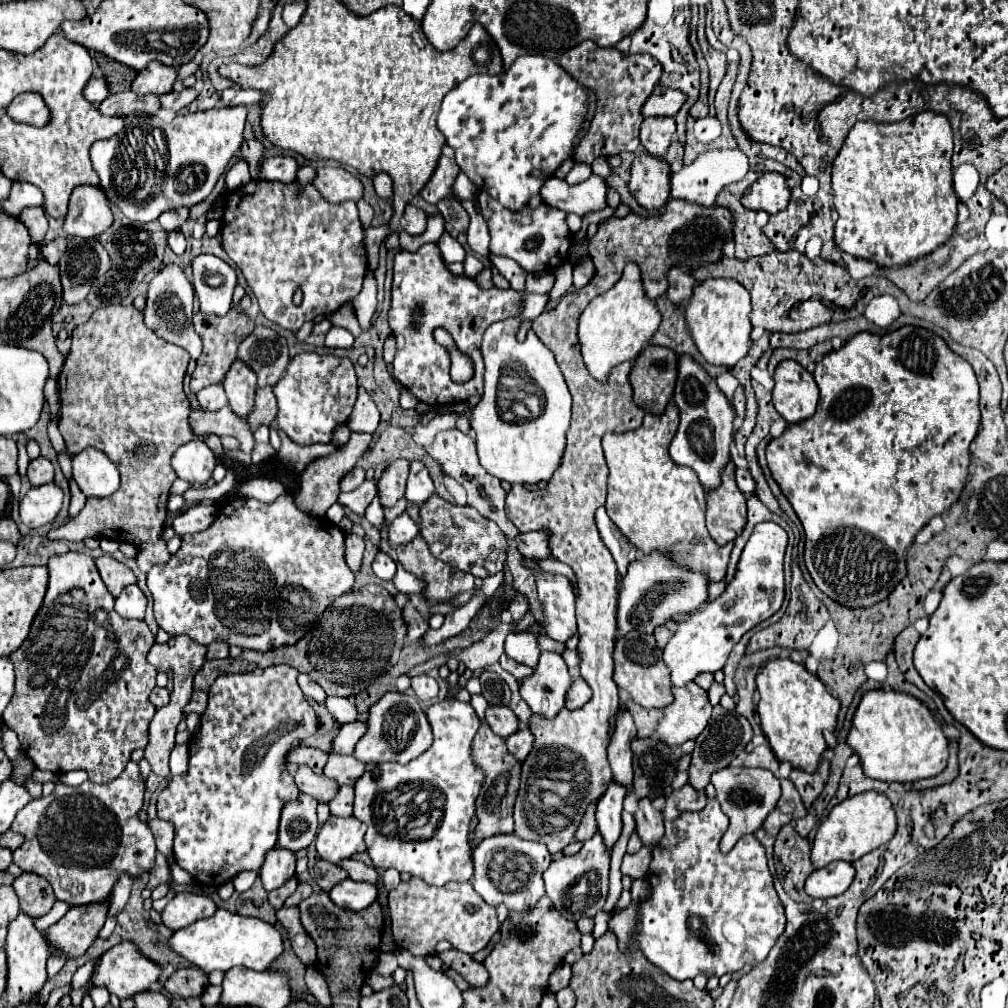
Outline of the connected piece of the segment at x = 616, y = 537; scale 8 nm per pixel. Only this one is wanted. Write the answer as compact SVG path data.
M599 507L595 513L595 523L599 529L599 535L603 539L603 543L607 545L607 549L611 551L615 563L617 563L617 571L621 577L625 577L627 567L631 561L635 561L635 545L629 543L629 539L619 531L619 527L615 527L615 523L609 519L605 507Z

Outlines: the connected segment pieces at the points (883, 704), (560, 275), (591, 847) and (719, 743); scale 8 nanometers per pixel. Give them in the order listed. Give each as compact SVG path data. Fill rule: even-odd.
M867 691L851 721L847 745L859 755L863 773L879 781L913 783L935 777L947 767L947 737L931 711L915 697L899 691Z
M561 265L561 267L555 271L555 285L553 285L551 293L549 293L549 299L561 297L561 295L565 295L565 293L571 289L571 285L573 285L573 281L571 281L571 271L573 271L571 265Z
M599 833L587 839L579 853L571 857L559 855L559 859L551 861L547 873L543 873L545 891L547 897L553 901L555 909L563 917L571 921L579 921L581 917L595 917L595 913L603 909L609 889L609 861L611 861L611 853L603 849L603 839L599 837Z
M715 705L707 729L695 739L695 751L691 755L691 767L689 767L689 783L695 789L705 789L711 773L727 767L745 749L751 737L753 737L751 723L743 715L739 715L737 711L727 711L721 705Z

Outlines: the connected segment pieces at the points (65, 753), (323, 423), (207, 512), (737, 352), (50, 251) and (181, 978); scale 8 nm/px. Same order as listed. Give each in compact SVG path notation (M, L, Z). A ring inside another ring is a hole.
M65 553L65 555L53 555L47 563L47 569L49 569L49 585L47 585L47 593L45 593L45 599L43 599L43 605L41 609L37 611L35 619L33 619L33 625L31 625L31 631L27 635L27 639L21 643L21 647L17 651L13 651L9 655L13 667L15 667L15 693L13 693L13 699L9 701L5 713L3 713L3 723L13 729L21 741L21 747L23 747L23 753L35 763L37 769L41 771L51 771L51 773L67 773L67 771L73 771L73 769L83 769L89 773L89 781L93 783L109 783L111 779L119 777L121 771L125 769L127 761L129 761L129 755L135 751L135 749L143 749L147 745L147 725L151 723L153 715L155 715L155 707L151 705L149 701L149 693L155 689L155 677L157 677L157 669L153 669L149 663L147 663L147 653L149 649L153 647L155 643L155 637L153 633L149 631L147 623L145 621L137 621L137 619L123 619L115 613L113 609L113 597L111 593L107 591L107 587L103 585L101 577L99 577L99 571L95 567L95 561L85 555L85 553ZM61 689L61 691L71 691L71 693L61 693L61 697L53 697L55 691ZM85 689L85 699L79 701L79 691Z
M299 353L273 387L279 403L277 425L299 445L329 443L337 423L347 421L357 399L357 375L349 359L317 353Z
M193 505L189 509L185 509L183 513L179 513L173 521L173 529L177 535L185 535L185 533L197 533L207 529L213 521L215 521L215 507L205 507L205 505Z
M707 279L693 287L693 295L685 303L685 321L687 329L693 335L703 359L711 365L733 367L749 351L751 339L751 297L739 281L733 279Z
M53 239L53 241L49 241L49 243L45 243L41 247L41 255L49 265L57 265L59 259L63 257L65 249L67 249L67 241L65 239Z
M179 969L163 985L171 997L199 997L207 987L207 975L201 969Z

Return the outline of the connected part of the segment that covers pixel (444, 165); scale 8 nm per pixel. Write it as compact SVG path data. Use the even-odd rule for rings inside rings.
M441 157L435 173L431 175L429 183L420 192L421 196L427 203L437 203L443 197L451 197L453 183L455 183L457 173L459 172L460 169L453 159Z

